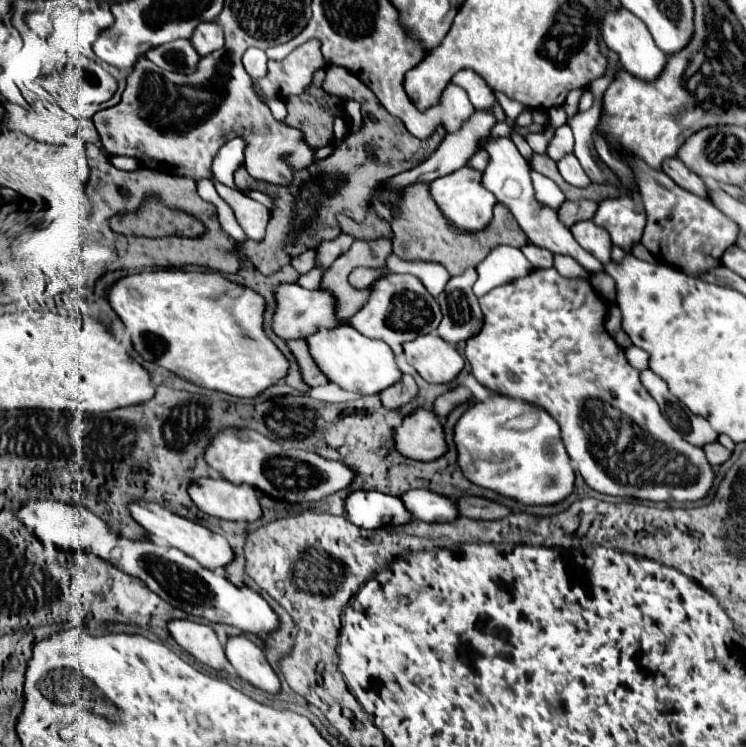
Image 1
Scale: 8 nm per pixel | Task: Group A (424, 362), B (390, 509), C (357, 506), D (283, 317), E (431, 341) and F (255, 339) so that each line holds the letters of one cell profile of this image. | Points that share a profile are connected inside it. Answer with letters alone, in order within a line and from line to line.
A E
B C
D
F

